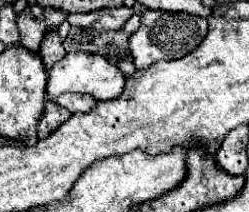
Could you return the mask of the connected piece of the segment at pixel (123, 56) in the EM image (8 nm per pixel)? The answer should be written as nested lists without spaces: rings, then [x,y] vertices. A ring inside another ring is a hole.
[[[72,26],[68,36],[64,38],[64,50],[66,52],[76,52],[76,50],[98,52],[126,76],[132,76],[136,72],[132,64],[132,56],[128,52],[128,34],[124,30],[104,32],[104,30]]]

